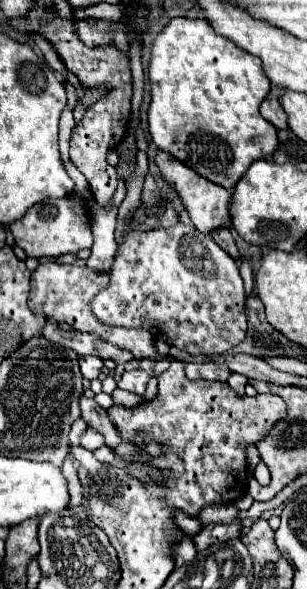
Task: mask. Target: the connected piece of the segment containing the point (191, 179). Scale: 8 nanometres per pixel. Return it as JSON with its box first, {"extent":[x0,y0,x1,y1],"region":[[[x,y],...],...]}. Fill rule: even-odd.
{"extent":[156,150,232,236],"region":[[[158,150],[158,154],[156,154],[156,166],[160,168],[164,180],[180,194],[180,198],[182,198],[188,214],[190,214],[190,220],[200,234],[210,236],[214,230],[230,226],[230,212],[228,212],[230,200],[232,200],[230,190],[216,186],[214,182],[208,182],[206,178],[200,178],[194,170],[188,170],[188,166],[184,166],[182,162],[176,162],[172,156],[164,154],[162,150]]]}

